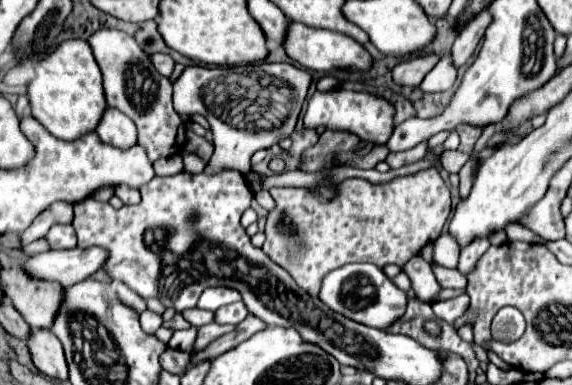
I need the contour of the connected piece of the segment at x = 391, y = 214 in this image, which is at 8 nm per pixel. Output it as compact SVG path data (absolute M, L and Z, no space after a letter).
M436 168L376 186L360 178L348 178L340 184L338 196L332 202L320 202L306 188L270 188L270 194L276 206L268 212L266 218L266 242L262 250L278 266L286 268L286 272L290 272L290 276L300 284L300 288L310 292L310 296L318 296L326 272L332 272L342 264L370 262L378 268L384 268L386 264L396 264L402 268L426 244L434 242L440 236L450 216L450 190Z

